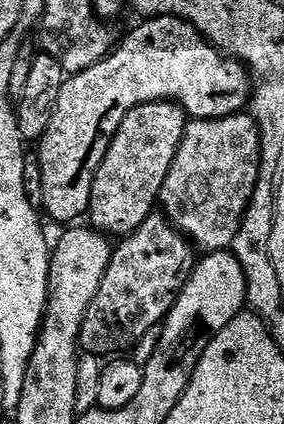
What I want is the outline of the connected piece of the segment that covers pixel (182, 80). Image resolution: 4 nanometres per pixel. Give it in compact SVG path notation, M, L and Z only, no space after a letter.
M153 16L142 22L144 24L137 25L124 40L122 37L101 62L84 72L68 75L61 98L57 98L57 110L53 110L53 122L49 122L49 130L45 130L42 140L38 141L39 176L43 179L42 211L47 211L62 226L74 225L88 215L93 178L109 150L113 134L117 134L129 110L149 102L169 100L178 102L191 120L220 120L242 113L248 107L253 81L246 64L228 58L214 48L195 25L178 16Z

